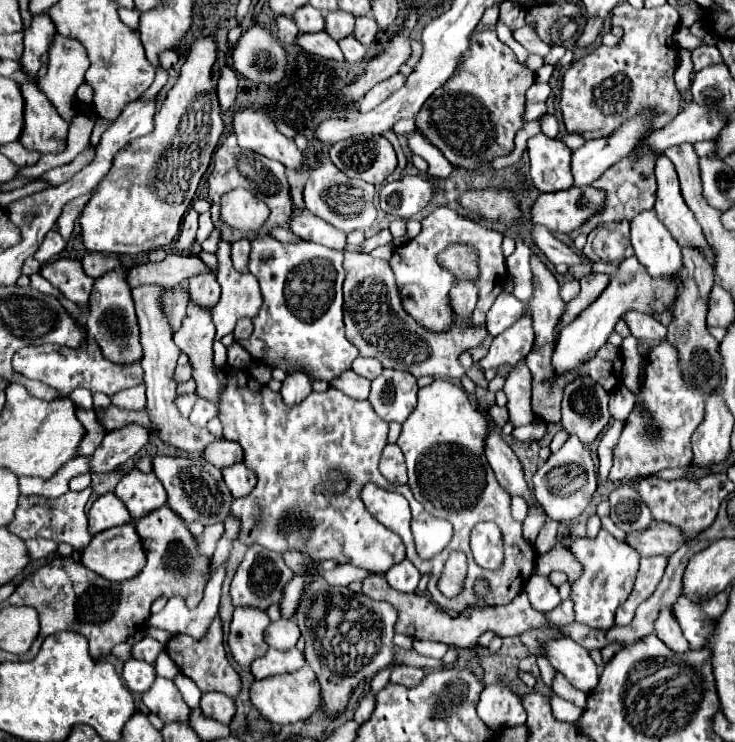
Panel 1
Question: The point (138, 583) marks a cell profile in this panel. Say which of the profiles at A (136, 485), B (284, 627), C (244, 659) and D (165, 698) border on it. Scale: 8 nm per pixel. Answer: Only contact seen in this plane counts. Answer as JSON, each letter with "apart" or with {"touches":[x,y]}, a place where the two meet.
{"A":{"touches":[148,513]},"B":"apart","C":"apart","D":"apart"}

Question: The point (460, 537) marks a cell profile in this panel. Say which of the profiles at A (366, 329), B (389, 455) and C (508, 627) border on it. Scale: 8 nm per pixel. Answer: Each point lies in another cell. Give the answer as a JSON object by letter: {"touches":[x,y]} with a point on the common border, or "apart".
{"A":{"touches":[447,379]},"B":{"touches":[404,461]},"C":{"touches":[470,606]}}

